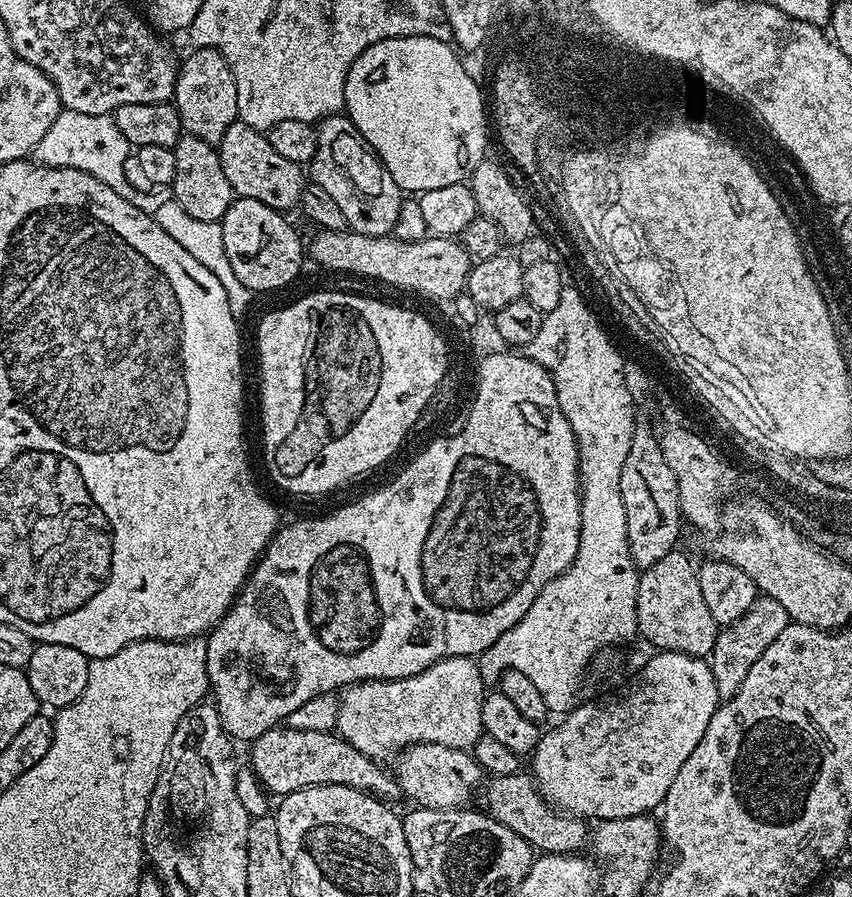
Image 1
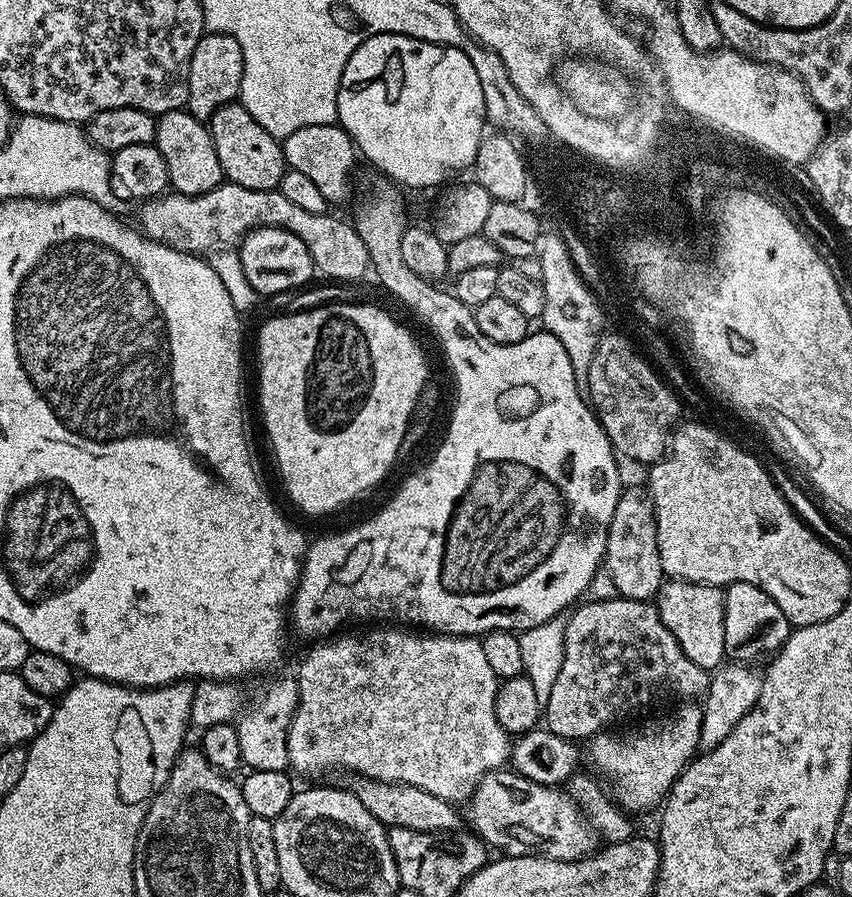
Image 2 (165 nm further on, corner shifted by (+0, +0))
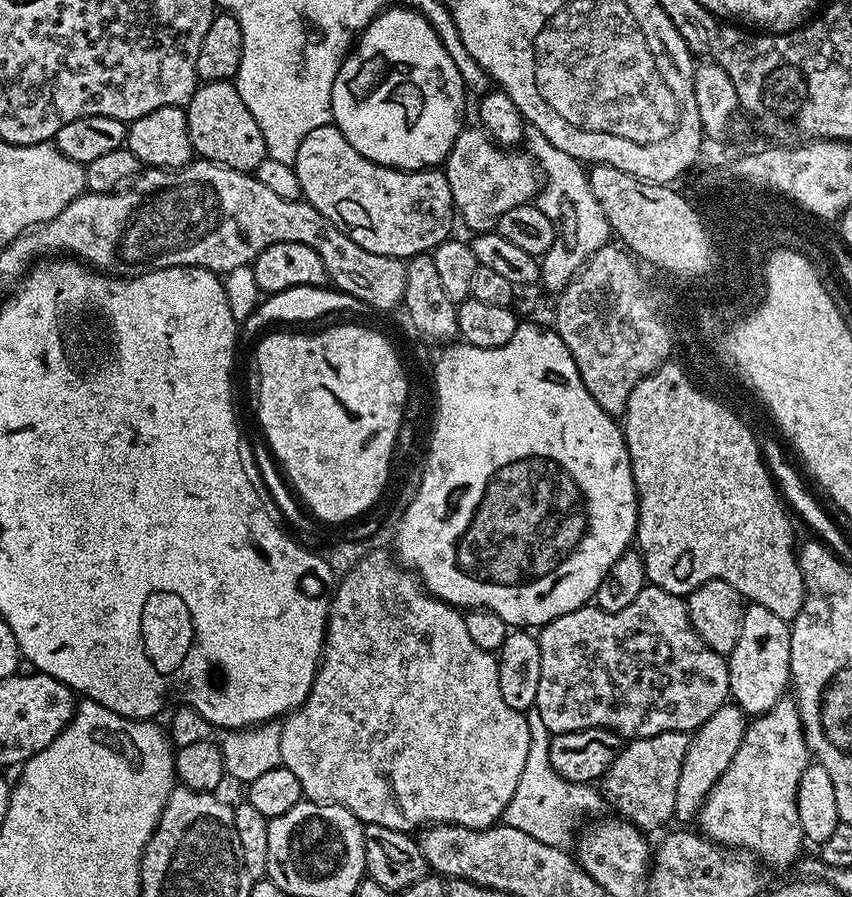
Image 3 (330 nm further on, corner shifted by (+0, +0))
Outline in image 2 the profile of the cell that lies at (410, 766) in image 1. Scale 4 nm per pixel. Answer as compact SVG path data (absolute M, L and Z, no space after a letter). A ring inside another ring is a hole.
M515 770L486 774L466 801L466 824L489 849L505 856L548 856L576 861L597 851L600 840L571 796L557 787L534 782Z

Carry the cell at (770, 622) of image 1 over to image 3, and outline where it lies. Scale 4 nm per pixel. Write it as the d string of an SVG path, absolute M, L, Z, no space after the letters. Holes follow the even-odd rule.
M726 702L702 726L697 728L688 741L686 758L682 758L682 774L678 774L678 791L674 793L675 819L695 821L700 814L704 799L710 794L714 782L726 774L726 766L738 754L738 746L742 746L742 738L746 727L746 714L735 702Z

